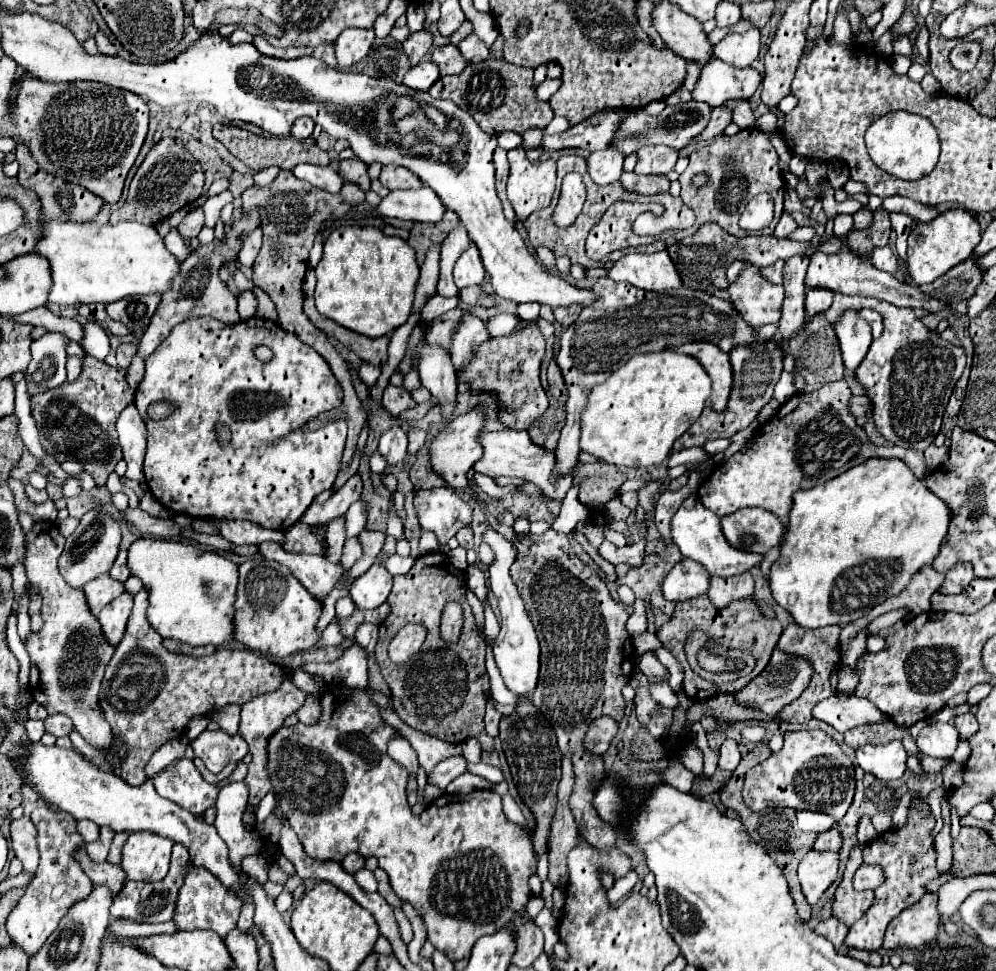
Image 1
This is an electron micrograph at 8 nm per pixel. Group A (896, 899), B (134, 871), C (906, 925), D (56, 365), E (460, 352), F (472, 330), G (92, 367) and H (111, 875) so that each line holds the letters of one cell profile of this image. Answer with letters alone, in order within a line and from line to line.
A
B
C
D
E F
G
H

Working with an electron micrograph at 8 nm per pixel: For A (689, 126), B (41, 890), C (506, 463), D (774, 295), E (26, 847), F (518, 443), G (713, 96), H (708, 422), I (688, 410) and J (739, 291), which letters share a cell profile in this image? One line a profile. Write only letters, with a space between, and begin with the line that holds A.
A
B
C F
D J
E
G
H
I

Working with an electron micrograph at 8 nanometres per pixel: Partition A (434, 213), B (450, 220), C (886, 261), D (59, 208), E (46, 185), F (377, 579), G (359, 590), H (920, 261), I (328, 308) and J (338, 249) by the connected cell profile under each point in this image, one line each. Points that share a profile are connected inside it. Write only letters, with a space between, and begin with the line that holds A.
A
B
C
D E
F G
H
I J

